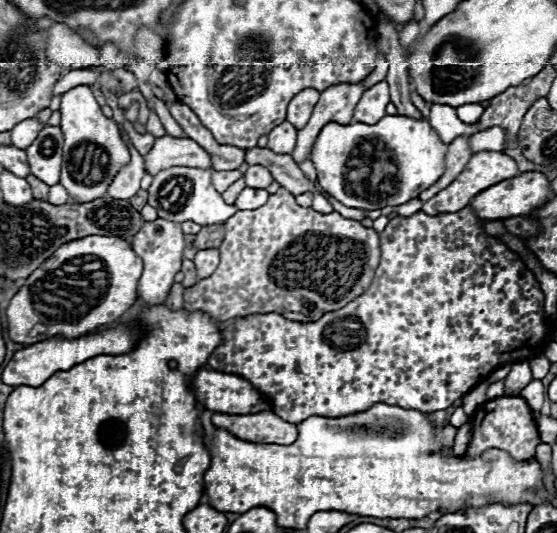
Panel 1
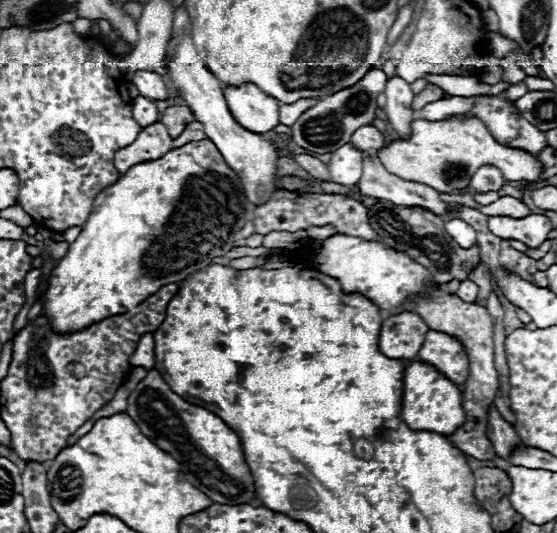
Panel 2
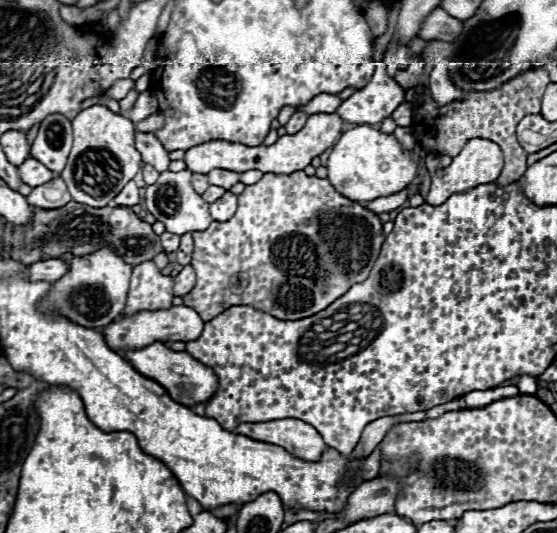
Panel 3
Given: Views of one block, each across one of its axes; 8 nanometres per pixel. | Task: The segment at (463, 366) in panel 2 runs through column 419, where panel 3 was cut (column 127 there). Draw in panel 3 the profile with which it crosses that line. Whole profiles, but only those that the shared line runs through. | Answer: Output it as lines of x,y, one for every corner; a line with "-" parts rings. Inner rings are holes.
154,342
146,348
126,352
126,360
140,374
144,374
146,378
164,386
166,392
170,394
170,398
182,406
202,404
206,400
210,400
210,396
214,396
214,392
218,392
218,376
214,376
212,368
206,368
200,360
194,360
188,352
172,352
162,342

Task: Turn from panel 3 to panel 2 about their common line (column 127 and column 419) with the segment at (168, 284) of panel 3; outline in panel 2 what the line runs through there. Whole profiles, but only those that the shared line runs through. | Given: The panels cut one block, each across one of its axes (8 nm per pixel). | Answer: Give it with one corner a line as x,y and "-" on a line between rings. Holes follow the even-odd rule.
444,290
434,292
432,296
420,300
418,304
406,304
406,310
416,310
418,316
426,320
428,328
456,336
464,344
464,350
470,360
470,376
464,382
466,424
454,434
450,434
448,438
458,450
462,450
464,454
476,460
494,460
496,452
490,438
486,436
486,430
488,430
488,412
498,392
498,372
494,368
494,326
492,326
492,318
488,310
478,304
468,304
460,300
456,294
450,294

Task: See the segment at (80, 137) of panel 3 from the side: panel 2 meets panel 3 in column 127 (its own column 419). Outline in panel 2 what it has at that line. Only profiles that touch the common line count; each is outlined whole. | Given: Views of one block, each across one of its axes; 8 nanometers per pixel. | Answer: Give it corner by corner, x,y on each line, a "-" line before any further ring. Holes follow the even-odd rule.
450,116
438,122
416,118
414,124
410,124
410,138
396,138
386,142
378,150
378,158
382,164
386,164
386,168
390,168
390,172
402,176
402,180
426,184
440,194
468,188
474,172
486,164
500,168
506,180
534,182
540,176
540,162
536,156
498,144
490,130
476,116

